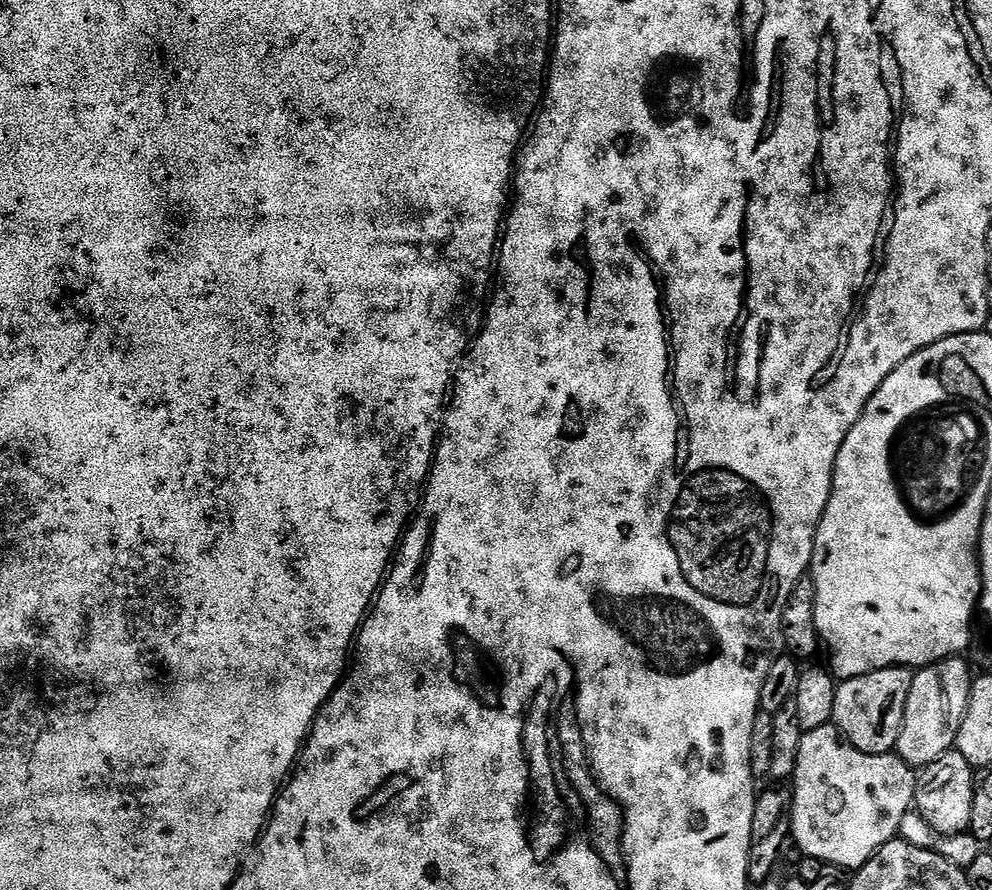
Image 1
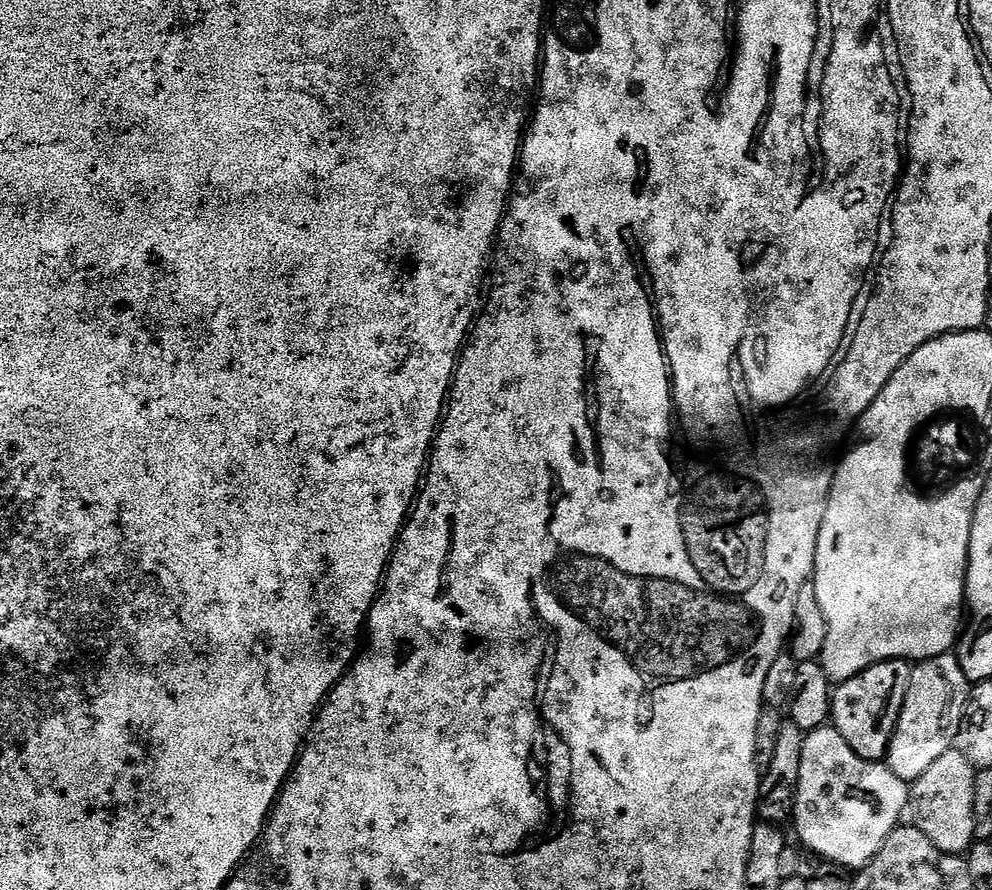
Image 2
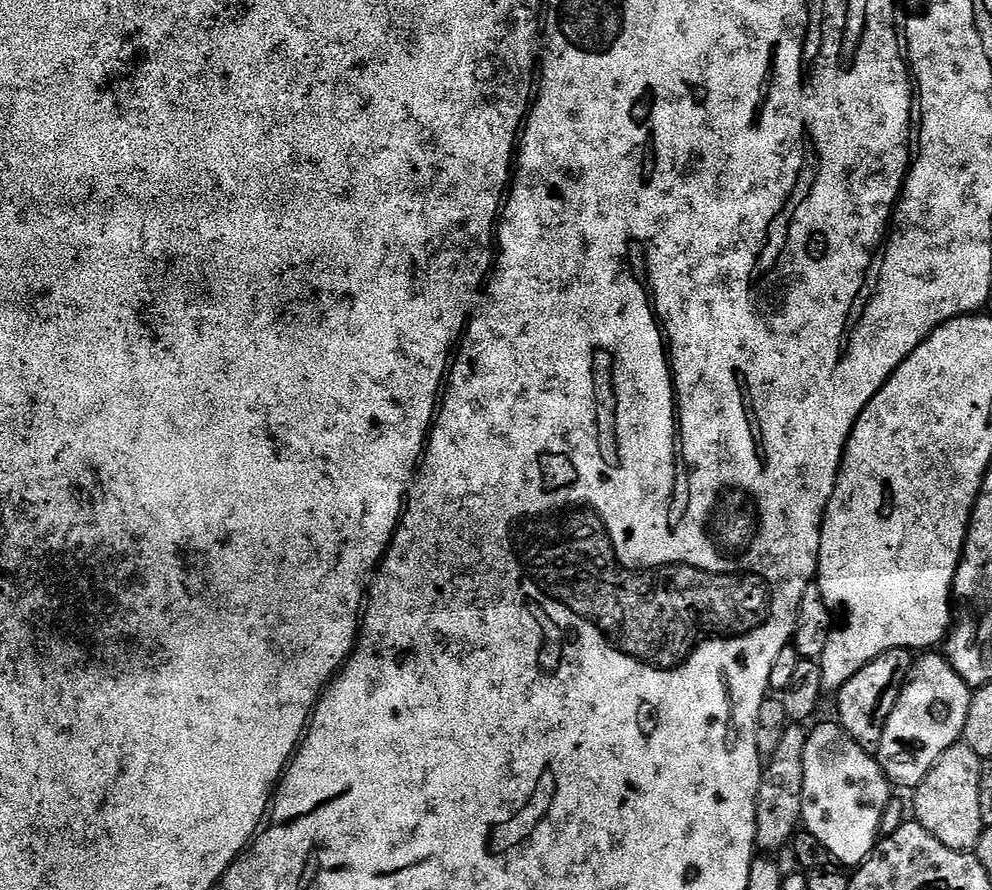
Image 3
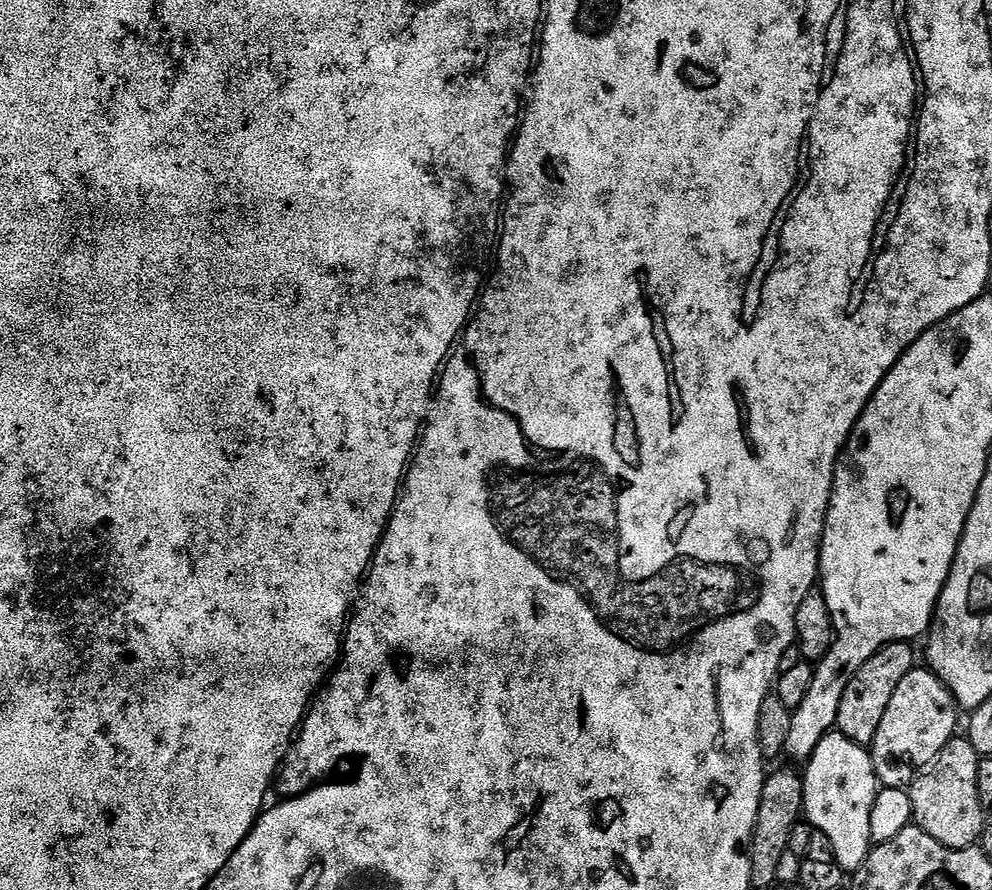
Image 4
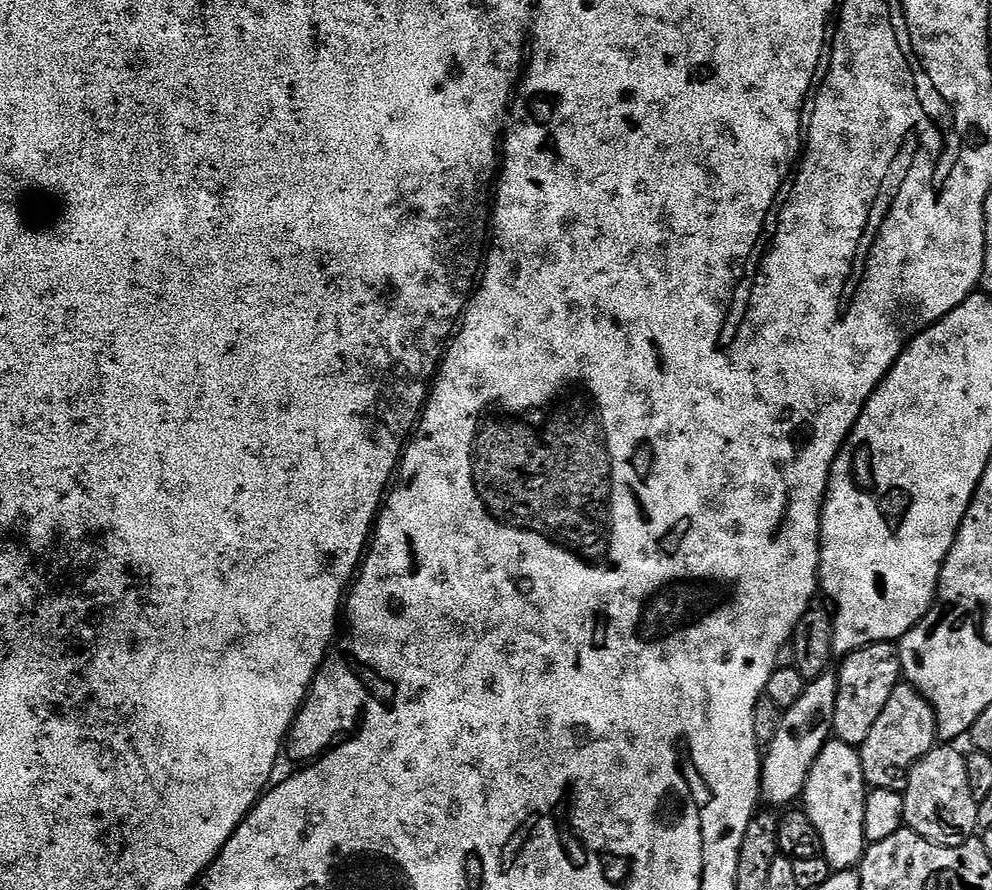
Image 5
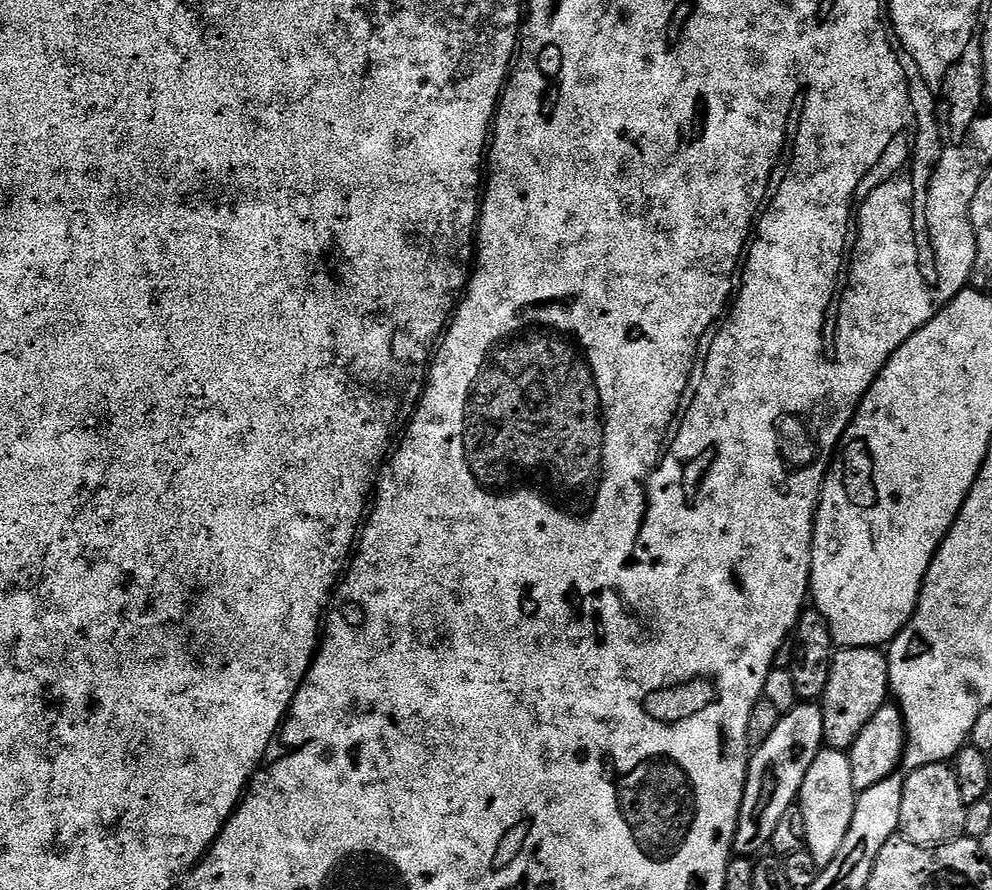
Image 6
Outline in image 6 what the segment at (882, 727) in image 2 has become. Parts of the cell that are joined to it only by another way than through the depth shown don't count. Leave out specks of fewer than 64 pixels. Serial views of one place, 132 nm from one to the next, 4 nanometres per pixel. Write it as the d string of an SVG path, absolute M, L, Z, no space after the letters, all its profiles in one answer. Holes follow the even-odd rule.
M840 648L833 655L830 682L826 682L822 697L825 745L847 753L858 734L862 734L866 722L889 700L887 655L880 648Z

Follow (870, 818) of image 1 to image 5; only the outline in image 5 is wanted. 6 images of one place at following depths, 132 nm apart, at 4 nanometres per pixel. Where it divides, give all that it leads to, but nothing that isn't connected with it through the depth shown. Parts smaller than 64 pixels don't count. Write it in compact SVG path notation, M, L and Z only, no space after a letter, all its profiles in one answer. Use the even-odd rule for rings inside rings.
M832 738L825 744L808 772L802 793L802 808L820 836L820 851L833 872L855 869L864 857L864 802L866 785L859 751Z

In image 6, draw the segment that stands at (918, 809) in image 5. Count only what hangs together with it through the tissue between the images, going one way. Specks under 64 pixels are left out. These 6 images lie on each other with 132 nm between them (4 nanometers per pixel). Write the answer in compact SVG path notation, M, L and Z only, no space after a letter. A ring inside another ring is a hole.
M941 762L911 769L904 776L899 835L925 846L948 844L964 836L967 809L962 790L958 790L955 767Z

